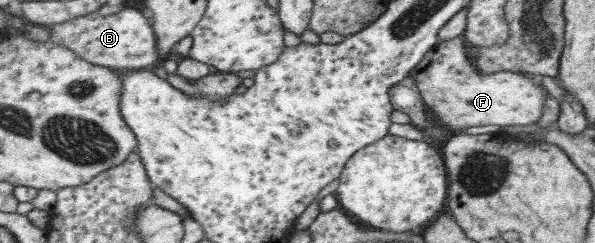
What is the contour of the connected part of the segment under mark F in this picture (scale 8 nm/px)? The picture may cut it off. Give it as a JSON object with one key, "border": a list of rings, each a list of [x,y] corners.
{"border":[[[464,34],[443,41],[431,50],[410,75],[415,77],[425,106],[433,110],[438,122],[461,132],[469,126],[513,126],[538,122],[544,112],[548,92],[531,77],[503,71],[481,74],[466,52],[468,40]]]}

